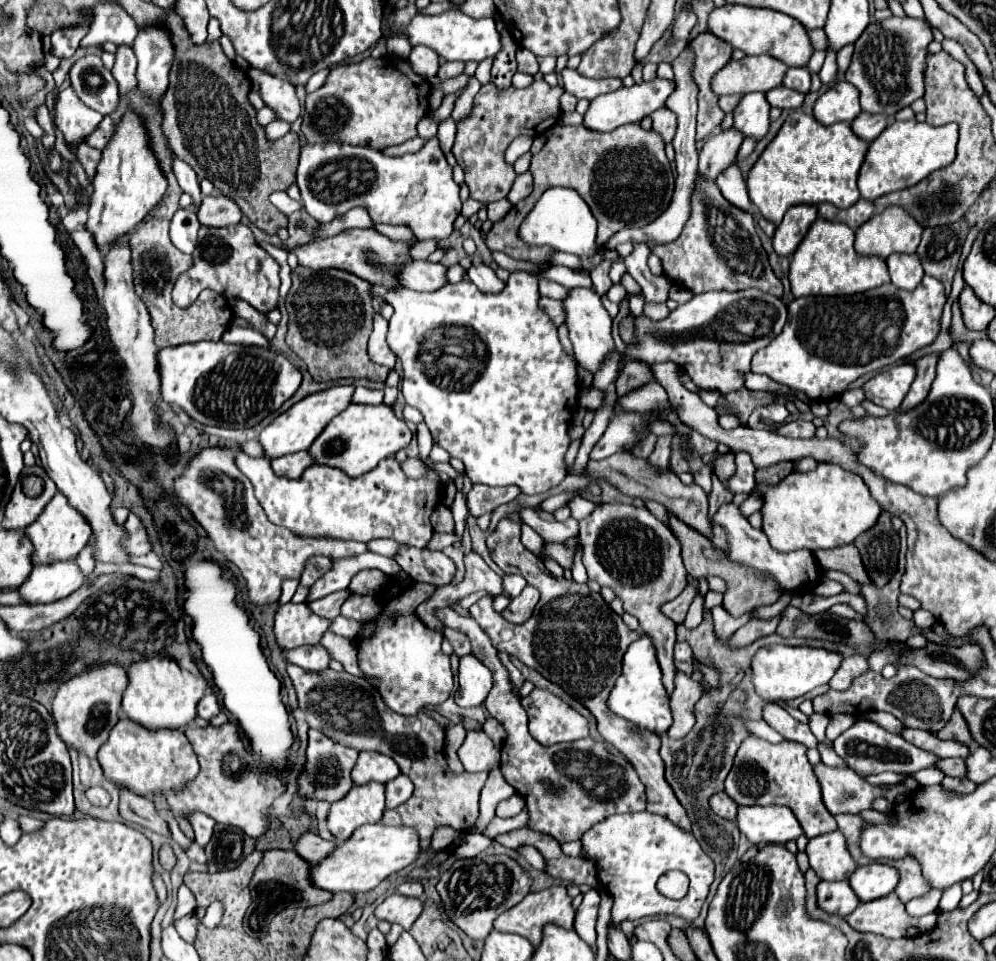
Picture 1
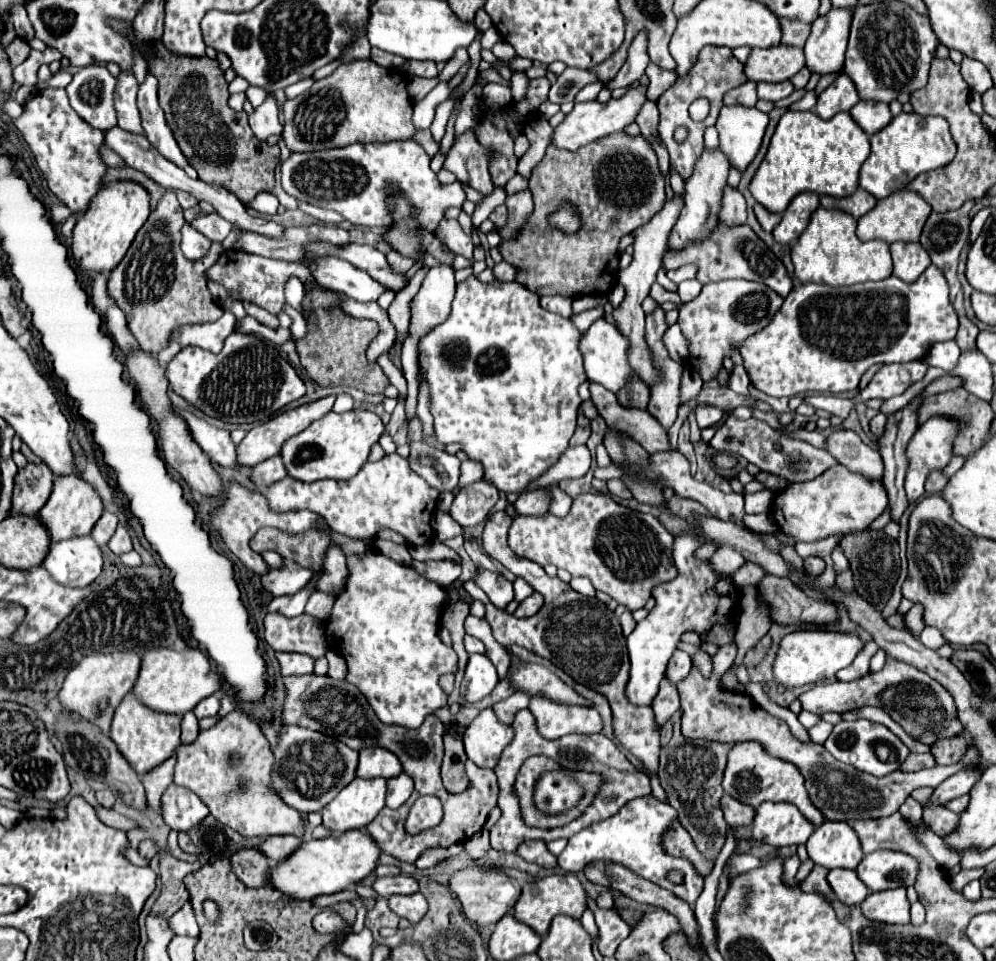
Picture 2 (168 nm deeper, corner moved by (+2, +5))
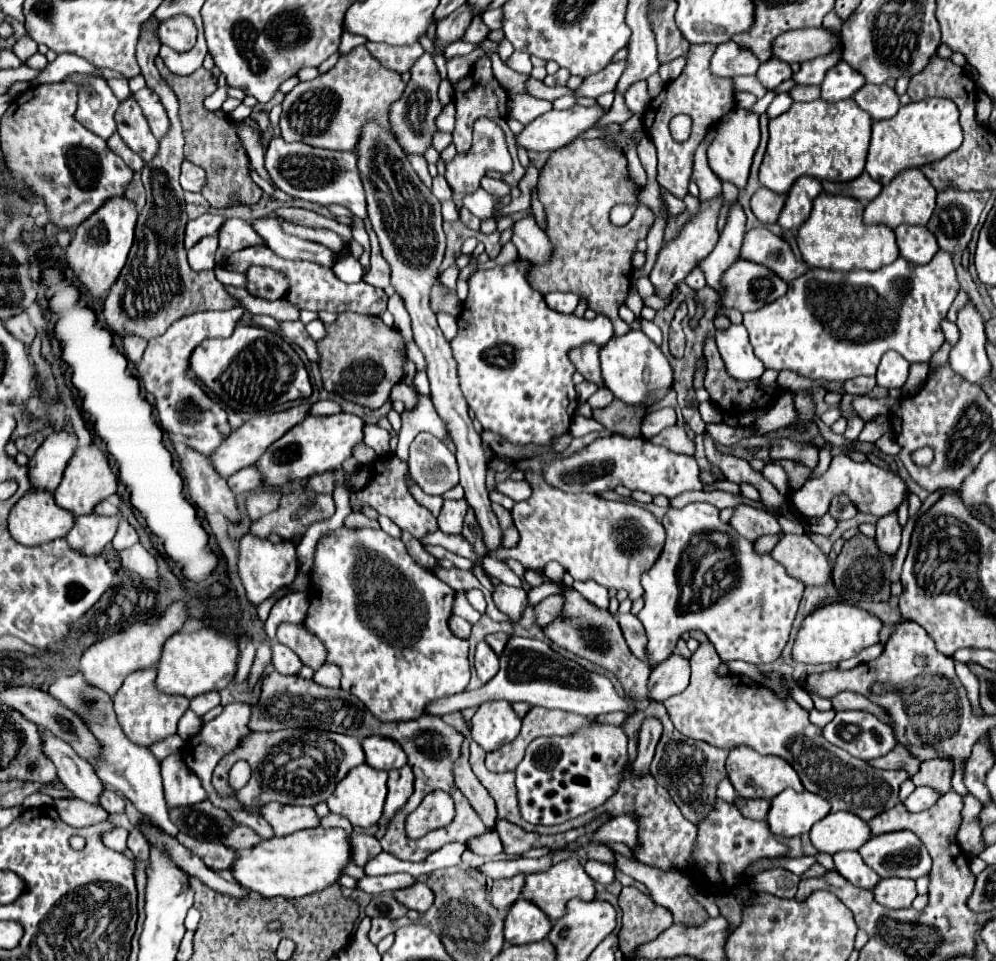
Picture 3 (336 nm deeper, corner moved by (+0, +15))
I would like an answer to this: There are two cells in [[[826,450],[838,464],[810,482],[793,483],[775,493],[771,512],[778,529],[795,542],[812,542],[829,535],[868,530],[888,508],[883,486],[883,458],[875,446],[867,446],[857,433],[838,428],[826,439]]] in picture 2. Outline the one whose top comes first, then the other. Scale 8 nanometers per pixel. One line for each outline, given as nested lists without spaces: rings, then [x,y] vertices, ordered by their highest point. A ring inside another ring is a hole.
[[[838,428],[826,439],[826,450],[838,464],[865,478],[882,480],[883,458],[875,446],[867,446],[857,433]]]
[[[837,464],[810,482],[793,483],[775,493],[771,512],[778,529],[795,542],[812,542],[829,535],[868,530],[888,508],[888,493],[882,480],[865,478]]]

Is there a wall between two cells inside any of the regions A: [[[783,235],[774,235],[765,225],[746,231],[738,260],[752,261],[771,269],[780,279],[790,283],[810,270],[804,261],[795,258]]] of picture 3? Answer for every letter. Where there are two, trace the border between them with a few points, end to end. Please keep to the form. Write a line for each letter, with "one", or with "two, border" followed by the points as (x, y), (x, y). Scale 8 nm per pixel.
A: one

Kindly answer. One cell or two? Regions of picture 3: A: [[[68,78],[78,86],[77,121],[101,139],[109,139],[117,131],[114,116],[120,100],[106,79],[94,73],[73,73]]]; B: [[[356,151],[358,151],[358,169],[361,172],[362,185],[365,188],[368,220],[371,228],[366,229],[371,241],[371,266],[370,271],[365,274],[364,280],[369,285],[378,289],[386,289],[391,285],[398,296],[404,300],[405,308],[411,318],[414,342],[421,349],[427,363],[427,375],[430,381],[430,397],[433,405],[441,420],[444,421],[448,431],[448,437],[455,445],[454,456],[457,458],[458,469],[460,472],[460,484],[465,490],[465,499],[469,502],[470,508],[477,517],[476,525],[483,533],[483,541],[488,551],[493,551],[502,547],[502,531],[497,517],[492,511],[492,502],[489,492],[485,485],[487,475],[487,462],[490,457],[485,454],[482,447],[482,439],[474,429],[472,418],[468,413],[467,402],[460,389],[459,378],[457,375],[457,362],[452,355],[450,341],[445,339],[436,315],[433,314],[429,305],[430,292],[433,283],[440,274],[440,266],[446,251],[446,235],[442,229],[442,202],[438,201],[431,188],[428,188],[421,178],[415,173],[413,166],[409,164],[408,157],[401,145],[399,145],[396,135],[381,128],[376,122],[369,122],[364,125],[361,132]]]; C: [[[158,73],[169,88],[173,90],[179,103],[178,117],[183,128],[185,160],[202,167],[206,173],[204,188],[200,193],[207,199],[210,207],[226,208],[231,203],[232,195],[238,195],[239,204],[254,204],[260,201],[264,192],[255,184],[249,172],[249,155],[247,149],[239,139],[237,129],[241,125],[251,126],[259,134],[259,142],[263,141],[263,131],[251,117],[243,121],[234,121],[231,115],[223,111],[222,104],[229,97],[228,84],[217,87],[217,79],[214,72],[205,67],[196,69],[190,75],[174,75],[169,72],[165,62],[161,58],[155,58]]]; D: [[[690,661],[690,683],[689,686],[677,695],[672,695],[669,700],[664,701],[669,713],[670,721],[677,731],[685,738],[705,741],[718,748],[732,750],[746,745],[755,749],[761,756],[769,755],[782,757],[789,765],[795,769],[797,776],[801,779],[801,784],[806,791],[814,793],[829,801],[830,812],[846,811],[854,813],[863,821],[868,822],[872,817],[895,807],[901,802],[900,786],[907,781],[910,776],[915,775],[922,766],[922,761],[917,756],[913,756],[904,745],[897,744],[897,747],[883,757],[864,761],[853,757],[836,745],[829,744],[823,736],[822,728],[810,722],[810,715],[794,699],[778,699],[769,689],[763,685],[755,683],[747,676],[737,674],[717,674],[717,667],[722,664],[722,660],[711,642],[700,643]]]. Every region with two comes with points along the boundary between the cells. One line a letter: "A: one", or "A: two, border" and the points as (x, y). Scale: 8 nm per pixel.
A: one
B: two, border (371, 227), (375, 233), (381, 255), (388, 262), (390, 284)
C: two, border (218, 87), (202, 103), (210, 110), (221, 108)
D: two, border (867, 762), (879, 768), (903, 768), (908, 772), (909, 776)

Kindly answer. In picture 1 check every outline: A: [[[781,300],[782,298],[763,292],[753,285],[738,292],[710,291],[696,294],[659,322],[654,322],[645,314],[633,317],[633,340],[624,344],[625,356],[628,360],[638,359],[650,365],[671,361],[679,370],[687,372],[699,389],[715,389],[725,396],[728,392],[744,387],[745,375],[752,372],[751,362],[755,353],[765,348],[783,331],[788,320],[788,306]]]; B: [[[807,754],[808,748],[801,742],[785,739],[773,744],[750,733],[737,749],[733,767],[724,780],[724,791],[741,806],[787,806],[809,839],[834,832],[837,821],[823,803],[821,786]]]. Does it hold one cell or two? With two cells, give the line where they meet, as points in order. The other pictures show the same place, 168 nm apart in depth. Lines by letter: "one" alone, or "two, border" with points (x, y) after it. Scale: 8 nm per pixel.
A: one
B: one

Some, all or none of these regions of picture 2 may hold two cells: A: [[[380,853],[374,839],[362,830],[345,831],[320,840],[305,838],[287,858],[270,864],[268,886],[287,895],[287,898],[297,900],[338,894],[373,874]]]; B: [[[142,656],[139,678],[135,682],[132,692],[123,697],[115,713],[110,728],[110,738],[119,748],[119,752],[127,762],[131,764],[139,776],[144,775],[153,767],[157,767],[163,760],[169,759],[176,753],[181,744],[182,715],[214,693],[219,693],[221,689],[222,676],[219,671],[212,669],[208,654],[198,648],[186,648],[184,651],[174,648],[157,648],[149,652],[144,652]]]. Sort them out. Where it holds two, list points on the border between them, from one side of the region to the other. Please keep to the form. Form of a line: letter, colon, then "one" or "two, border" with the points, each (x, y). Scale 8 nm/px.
A: one
B: two, border (132, 691), (147, 706), (155, 710), (171, 712), (181, 716)

